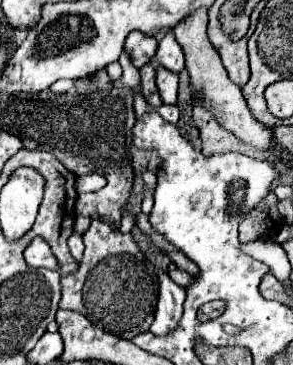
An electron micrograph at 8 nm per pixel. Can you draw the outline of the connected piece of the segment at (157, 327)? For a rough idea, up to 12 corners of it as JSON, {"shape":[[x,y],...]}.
{"shape":[[159,267],[153,335],[167,335],[183,315],[185,289]]}

